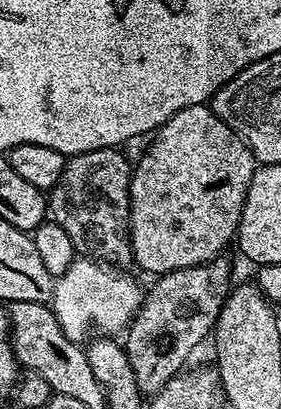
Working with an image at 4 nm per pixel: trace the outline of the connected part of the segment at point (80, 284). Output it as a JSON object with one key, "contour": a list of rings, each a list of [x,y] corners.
{"contour":[[[75,257],[72,265],[68,265],[68,269],[55,278],[52,310],[60,329],[64,329],[73,343],[81,344],[89,340],[94,332],[114,337],[117,331],[122,333],[129,328],[131,319],[142,306],[144,291],[138,288],[132,276],[126,274],[130,273],[105,263],[97,263],[95,259]]]}

